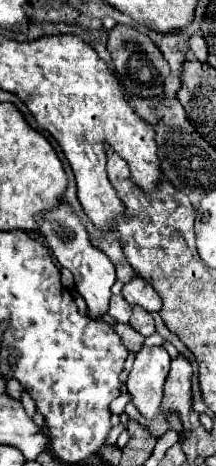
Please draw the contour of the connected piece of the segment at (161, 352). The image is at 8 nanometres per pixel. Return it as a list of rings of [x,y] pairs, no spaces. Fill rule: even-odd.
[[[142,347],[132,363],[126,379],[132,403],[146,417],[152,419],[158,413],[158,403],[162,401],[162,383],[168,375],[170,355],[164,347]]]

